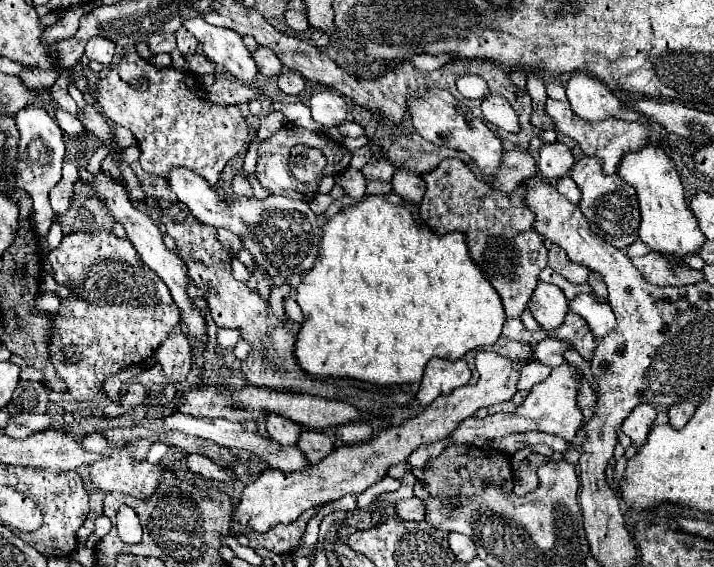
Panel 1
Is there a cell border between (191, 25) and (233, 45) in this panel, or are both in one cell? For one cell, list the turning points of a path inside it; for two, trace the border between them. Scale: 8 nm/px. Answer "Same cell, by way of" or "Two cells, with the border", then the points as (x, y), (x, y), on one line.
Same cell, by way of (214, 31)

